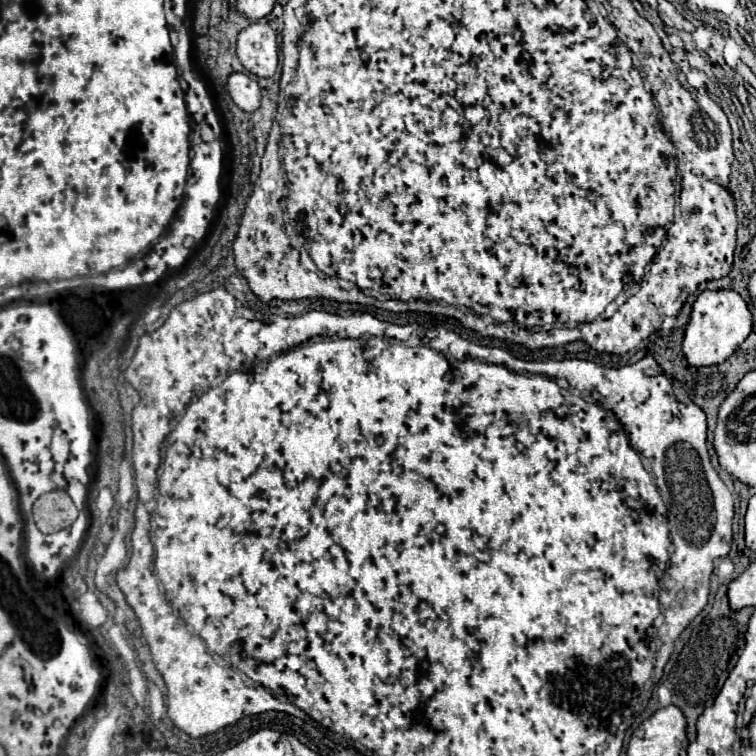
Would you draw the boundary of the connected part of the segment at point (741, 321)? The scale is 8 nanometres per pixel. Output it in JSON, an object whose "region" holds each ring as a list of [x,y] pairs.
{"region":[[[702,291],[692,305],[690,321],[682,339],[682,353],[692,367],[710,367],[724,363],[736,347],[750,335],[752,315],[746,301],[736,291]]]}

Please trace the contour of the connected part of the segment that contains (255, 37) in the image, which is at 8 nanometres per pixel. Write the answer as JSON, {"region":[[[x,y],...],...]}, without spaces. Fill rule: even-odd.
{"region":[[[252,23],[240,31],[238,59],[256,77],[272,77],[278,67],[276,31],[266,23]]]}

